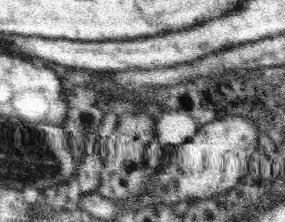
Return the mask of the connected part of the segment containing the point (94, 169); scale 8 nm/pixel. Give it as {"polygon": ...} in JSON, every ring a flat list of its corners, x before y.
{"polygon":[[89,131,85,139,85,154,77,168,75,177,68,182,67,198,77,203,80,196,95,192,101,180,103,161,100,158,100,141,97,133]]}

